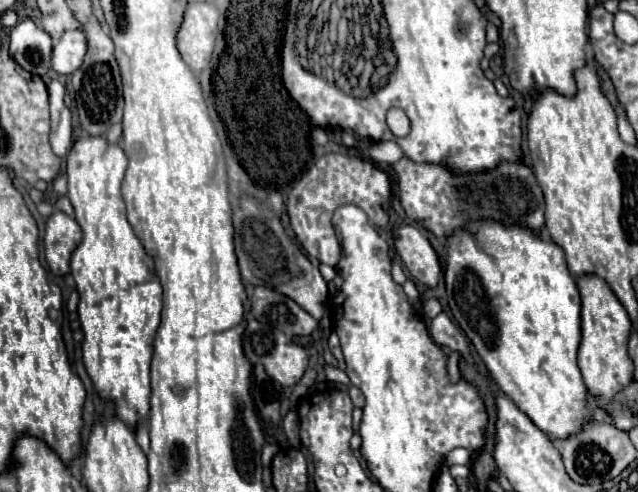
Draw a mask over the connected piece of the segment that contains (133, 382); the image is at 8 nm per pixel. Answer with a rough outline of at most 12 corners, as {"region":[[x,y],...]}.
{"region":[[67,154],[83,362],[135,428],[149,416],[161,284],[125,218],[127,156]]}

